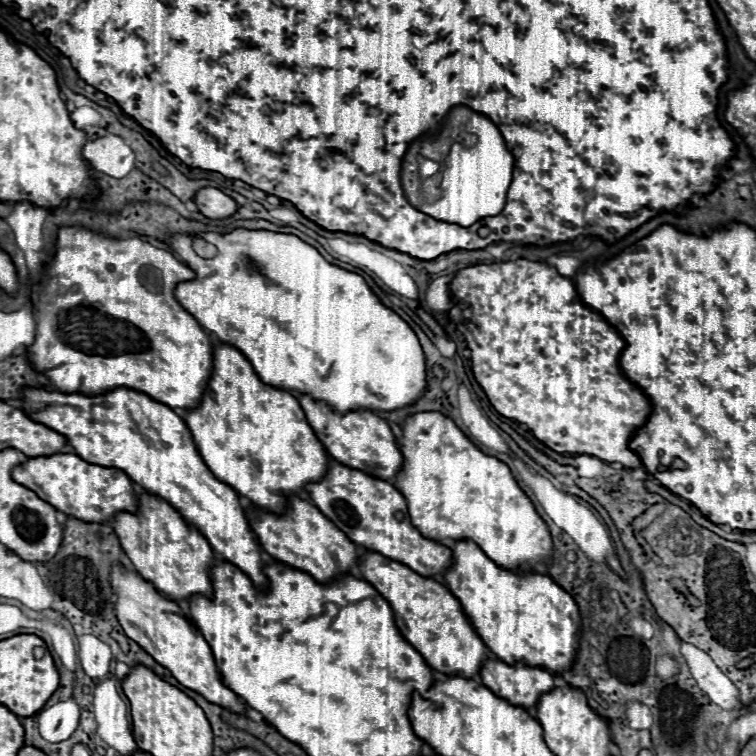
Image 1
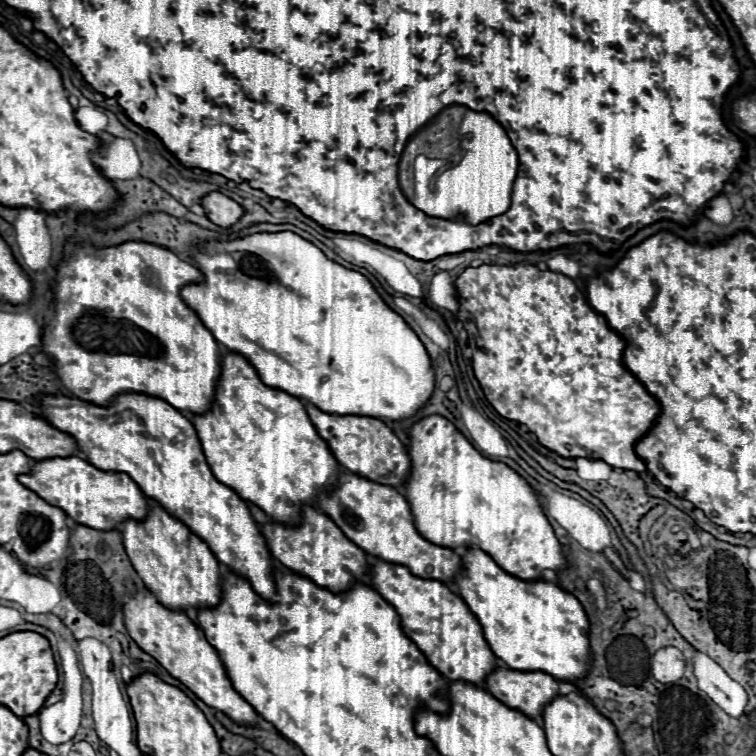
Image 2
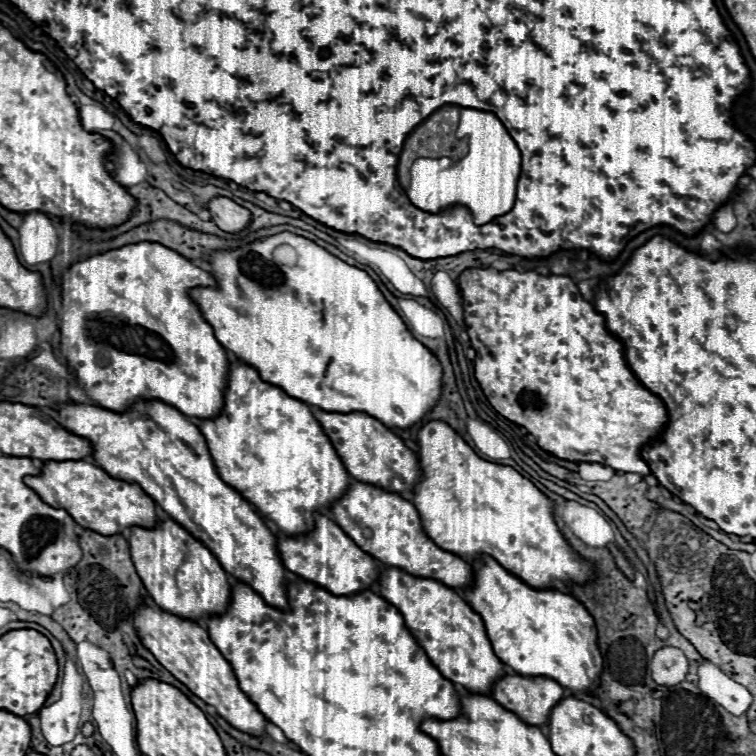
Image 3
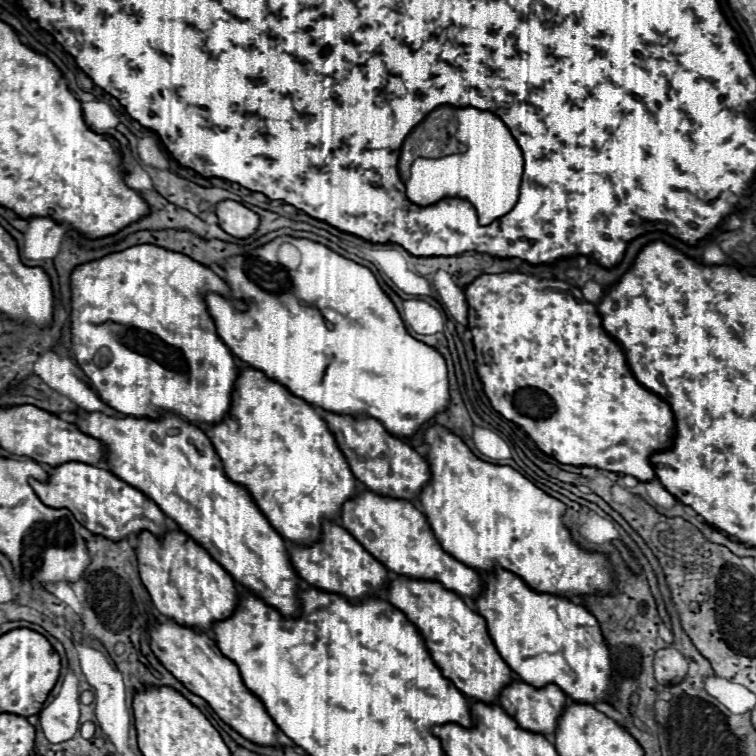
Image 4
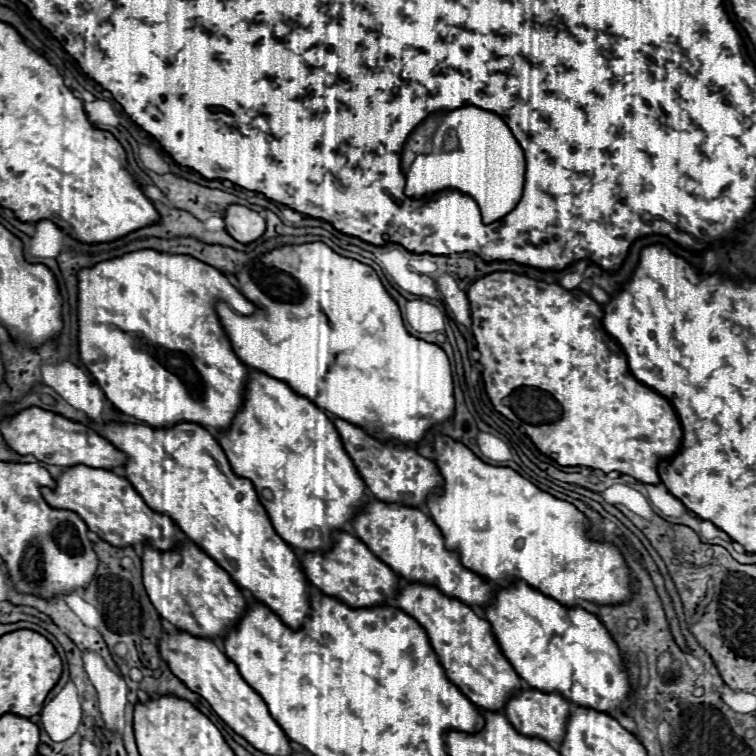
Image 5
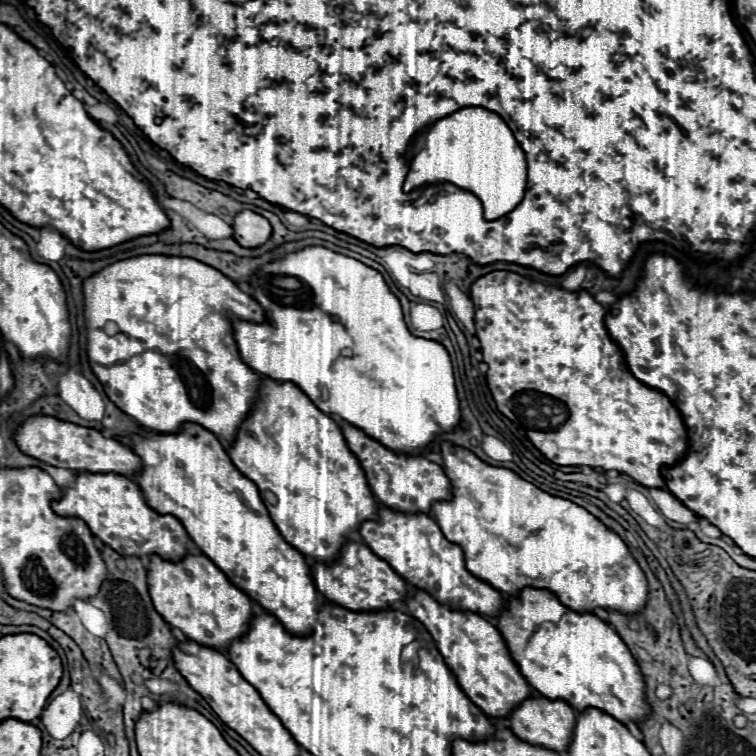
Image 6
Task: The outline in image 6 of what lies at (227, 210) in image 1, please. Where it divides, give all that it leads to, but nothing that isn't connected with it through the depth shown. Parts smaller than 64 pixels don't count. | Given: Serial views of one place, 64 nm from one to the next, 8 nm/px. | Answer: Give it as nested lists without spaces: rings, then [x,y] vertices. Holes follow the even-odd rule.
[[[250,210],[240,212],[234,218],[232,228],[234,228],[236,242],[244,248],[258,248],[258,246],[266,244],[272,236],[270,222],[264,216],[256,214],[256,212],[250,212]]]

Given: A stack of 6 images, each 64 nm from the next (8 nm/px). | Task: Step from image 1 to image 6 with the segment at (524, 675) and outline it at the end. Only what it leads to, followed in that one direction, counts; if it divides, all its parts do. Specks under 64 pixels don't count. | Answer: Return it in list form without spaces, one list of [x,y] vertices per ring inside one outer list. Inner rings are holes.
[[[528,698],[524,700],[514,712],[508,716],[510,730],[524,742],[532,746],[540,746],[558,754],[564,754],[566,748],[570,746],[572,734],[574,734],[574,724],[576,724],[576,714],[572,706],[568,706],[562,700],[550,700],[550,698]]]

